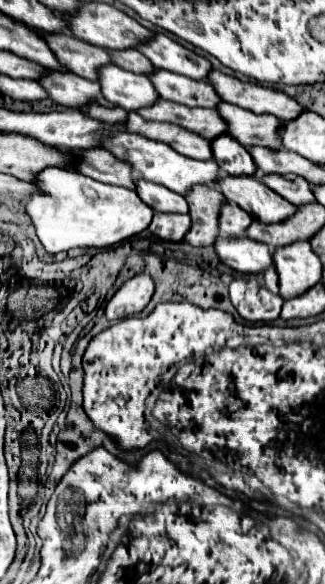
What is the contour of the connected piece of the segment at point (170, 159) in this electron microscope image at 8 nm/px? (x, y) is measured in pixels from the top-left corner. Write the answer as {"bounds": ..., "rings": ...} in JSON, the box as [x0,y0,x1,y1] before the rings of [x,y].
{"bounds":[108,131,222,195],"rings":[[[120,131],[120,135],[112,135],[112,147],[108,151],[114,151],[114,155],[120,155],[120,159],[128,159],[128,161],[136,163],[136,167],[140,167],[140,175],[144,175],[144,179],[164,185],[178,195],[186,195],[194,185],[216,185],[218,179],[222,177],[222,171],[216,161],[188,159],[188,157],[172,151],[172,147],[168,147],[166,143],[146,139],[138,133]]]}

